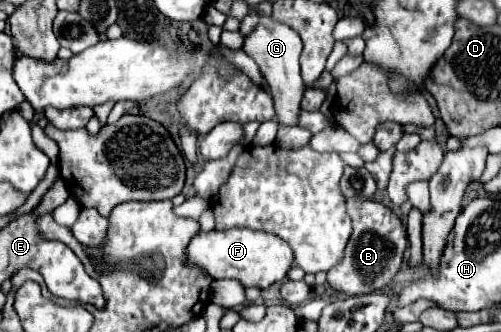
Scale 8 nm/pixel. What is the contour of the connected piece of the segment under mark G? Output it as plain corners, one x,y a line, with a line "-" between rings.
271,16
261,18
257,28
245,38
243,50
257,62
261,74
263,74
263,86
271,94
275,102
275,112
277,112
277,122
281,126
297,126
297,116
301,114
301,96
305,92
305,84
301,80
301,70
299,70
299,54
303,50
303,42
299,34
281,24
275,22

